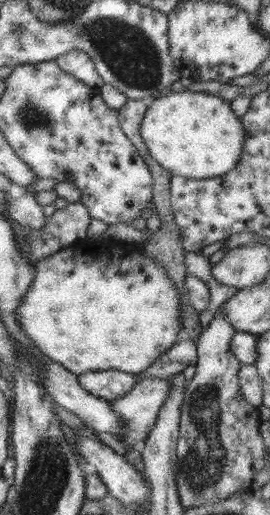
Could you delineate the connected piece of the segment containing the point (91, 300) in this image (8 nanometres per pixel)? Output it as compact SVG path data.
M102 237L98 246L69 247L34 263L34 282L24 294L16 317L46 358L72 373L118 369L140 374L178 340L183 315L181 303L186 295L172 283L166 267L150 259L142 244Z

